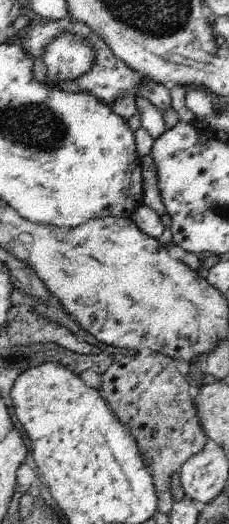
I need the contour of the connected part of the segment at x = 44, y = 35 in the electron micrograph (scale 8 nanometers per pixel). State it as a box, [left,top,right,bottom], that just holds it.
[19,16,93,60]

